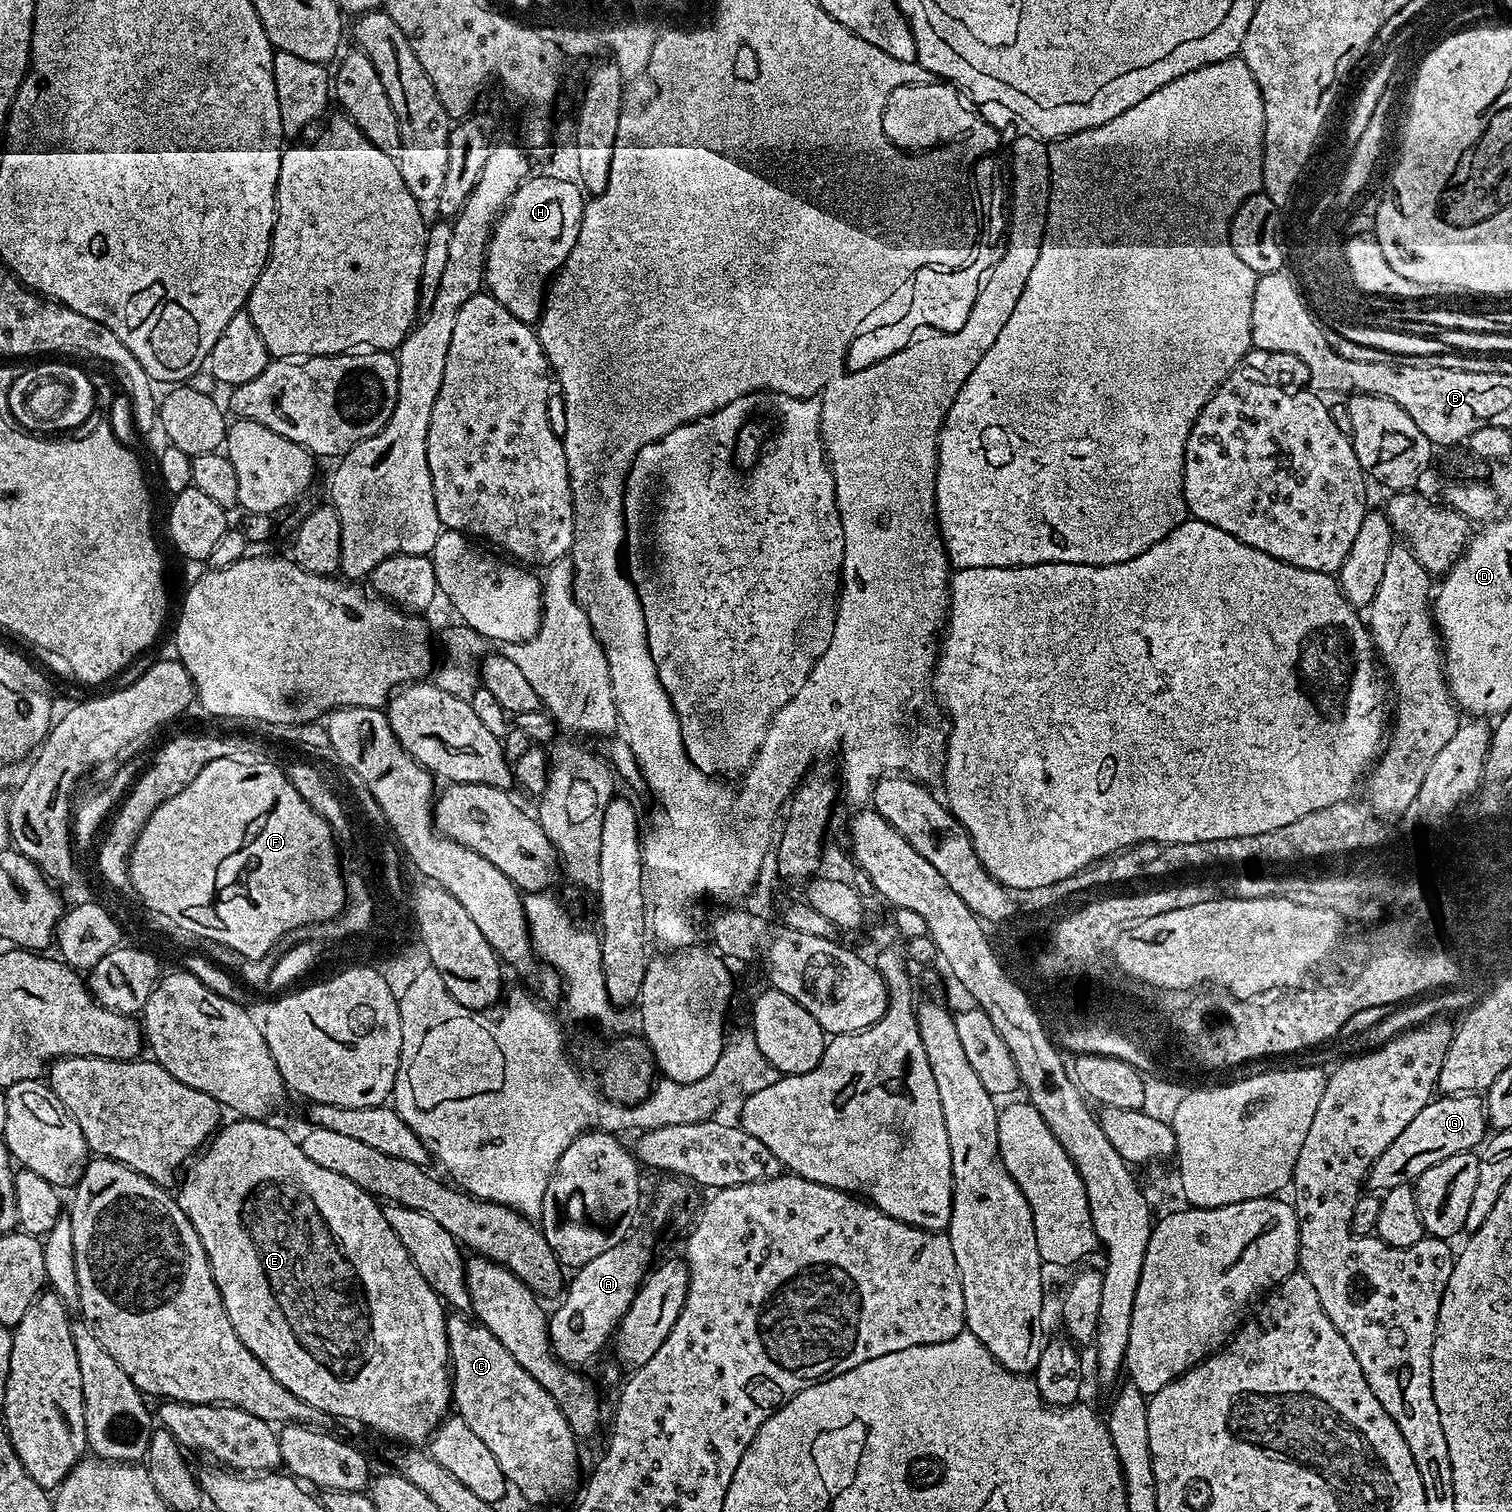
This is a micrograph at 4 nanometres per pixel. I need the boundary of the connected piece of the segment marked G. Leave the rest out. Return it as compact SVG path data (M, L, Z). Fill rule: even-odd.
M1444 1094L1433 1098L1386 1150L1376 1153L1376 1160L1366 1170L1366 1184L1373 1193L1383 1194L1394 1186L1411 1185L1434 1162L1450 1154L1471 1152L1485 1139L1486 1104L1476 1094ZM1477 1143L1477 1144L1476 1144ZM1476 1144L1476 1145L1475 1145Z

